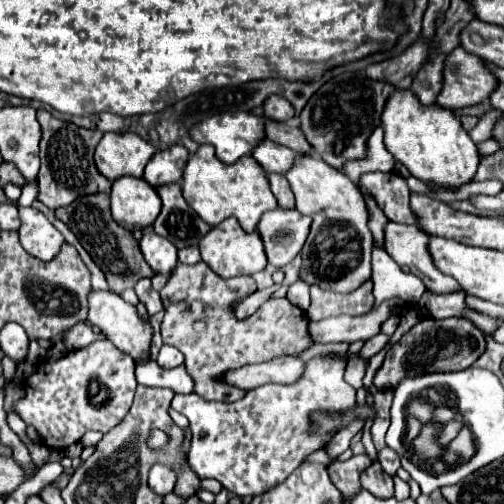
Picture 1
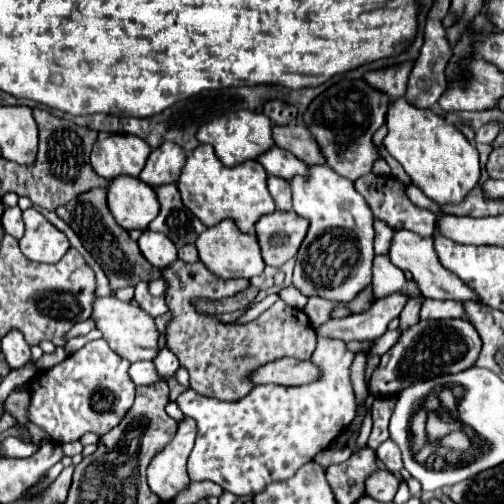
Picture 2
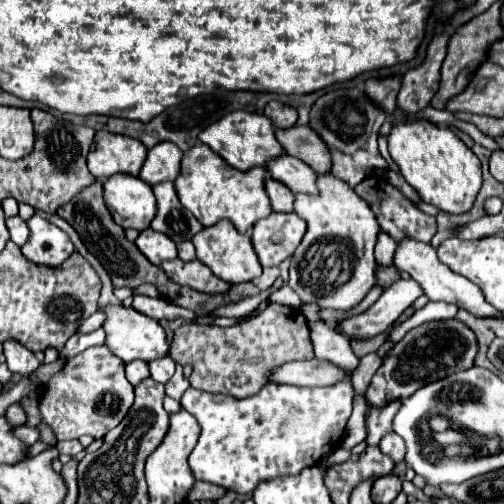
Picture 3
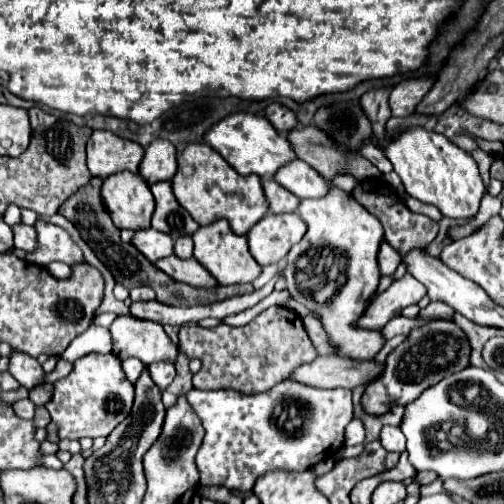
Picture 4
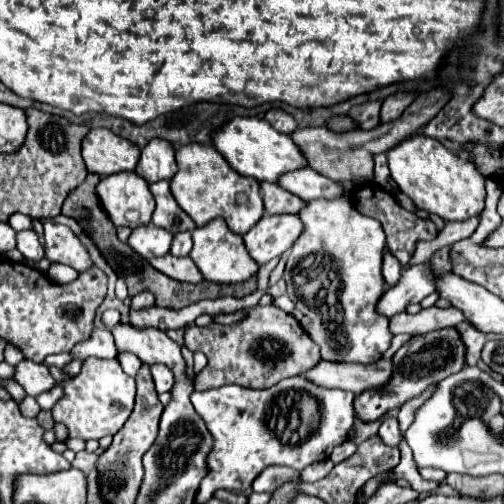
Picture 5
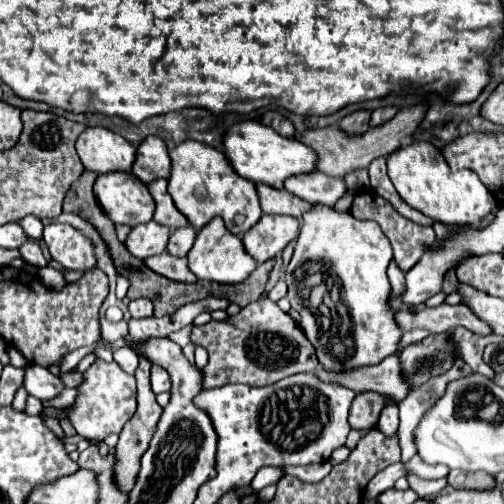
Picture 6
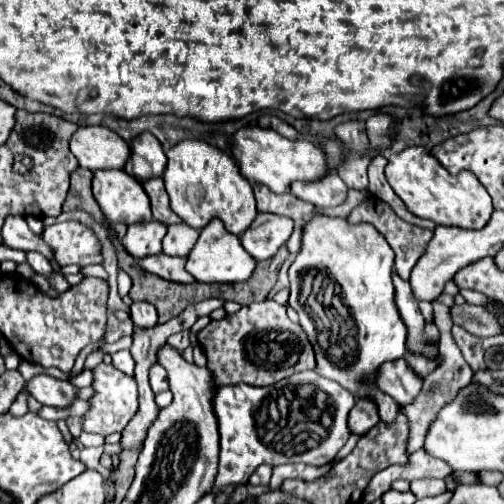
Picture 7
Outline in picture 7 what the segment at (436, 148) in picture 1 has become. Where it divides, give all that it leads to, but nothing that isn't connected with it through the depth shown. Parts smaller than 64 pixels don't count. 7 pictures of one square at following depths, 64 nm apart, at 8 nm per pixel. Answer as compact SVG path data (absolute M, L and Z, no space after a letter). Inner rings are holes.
M410 146L392 154L386 164L386 178L410 212L442 226L480 230L486 226L494 210L486 188L472 176L472 172L464 170L452 176L424 146Z

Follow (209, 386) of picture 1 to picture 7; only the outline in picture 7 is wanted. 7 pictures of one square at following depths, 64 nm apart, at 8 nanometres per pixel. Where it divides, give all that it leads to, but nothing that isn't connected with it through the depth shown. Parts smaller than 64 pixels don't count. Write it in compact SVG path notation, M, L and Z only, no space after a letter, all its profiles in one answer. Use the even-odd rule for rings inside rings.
M156 254L156 256L148 256L148 258L140 258L138 264L144 270L148 270L150 274L156 274L164 280L180 282L180 284L194 282L194 278L184 270L186 258L172 258L172 256L166 256L166 254ZM266 298L264 302L248 304L241 308L240 312L226 315L224 320L212 320L206 328L202 328L196 334L196 338L206 352L206 358L208 358L206 368L212 372L212 380L216 386L226 386L226 384L236 384L236 382L244 382L250 386L270 386L270 384L276 384L280 378L288 378L294 372L312 370L316 366L314 350L304 330L300 328L300 324L294 324L286 316L286 308L274 302L272 298Z

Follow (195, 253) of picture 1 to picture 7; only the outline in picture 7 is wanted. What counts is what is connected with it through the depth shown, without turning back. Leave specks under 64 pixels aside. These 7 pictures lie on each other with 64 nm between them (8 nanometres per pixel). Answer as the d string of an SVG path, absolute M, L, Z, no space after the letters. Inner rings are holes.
M174 224L168 226L168 234L164 238L164 254L168 256L188 256L192 246L198 240L198 230L190 228L188 224Z

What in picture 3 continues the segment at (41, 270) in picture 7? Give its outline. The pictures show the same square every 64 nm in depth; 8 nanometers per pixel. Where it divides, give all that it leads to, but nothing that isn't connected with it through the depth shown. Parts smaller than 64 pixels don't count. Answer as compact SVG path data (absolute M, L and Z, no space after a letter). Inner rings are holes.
M16 214L16 216L10 216L8 220L6 220L6 226L8 226L8 230L10 230L10 238L18 244L18 246L22 246L24 244L24 240L28 240L28 226L26 226L26 222Z

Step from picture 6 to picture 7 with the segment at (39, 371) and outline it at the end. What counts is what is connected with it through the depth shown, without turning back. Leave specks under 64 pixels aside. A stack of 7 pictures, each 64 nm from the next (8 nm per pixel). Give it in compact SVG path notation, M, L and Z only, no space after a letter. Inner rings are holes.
M36 374L26 384L28 394L32 394L40 404L66 408L74 400L76 388L68 380L58 380L48 374Z

